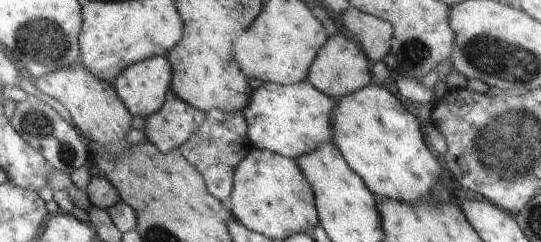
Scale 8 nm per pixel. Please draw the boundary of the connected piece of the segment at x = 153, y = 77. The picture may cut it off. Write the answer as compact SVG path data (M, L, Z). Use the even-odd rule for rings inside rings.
M161 56L134 63L123 70L113 87L133 116L146 118L161 109L172 80L172 65Z

